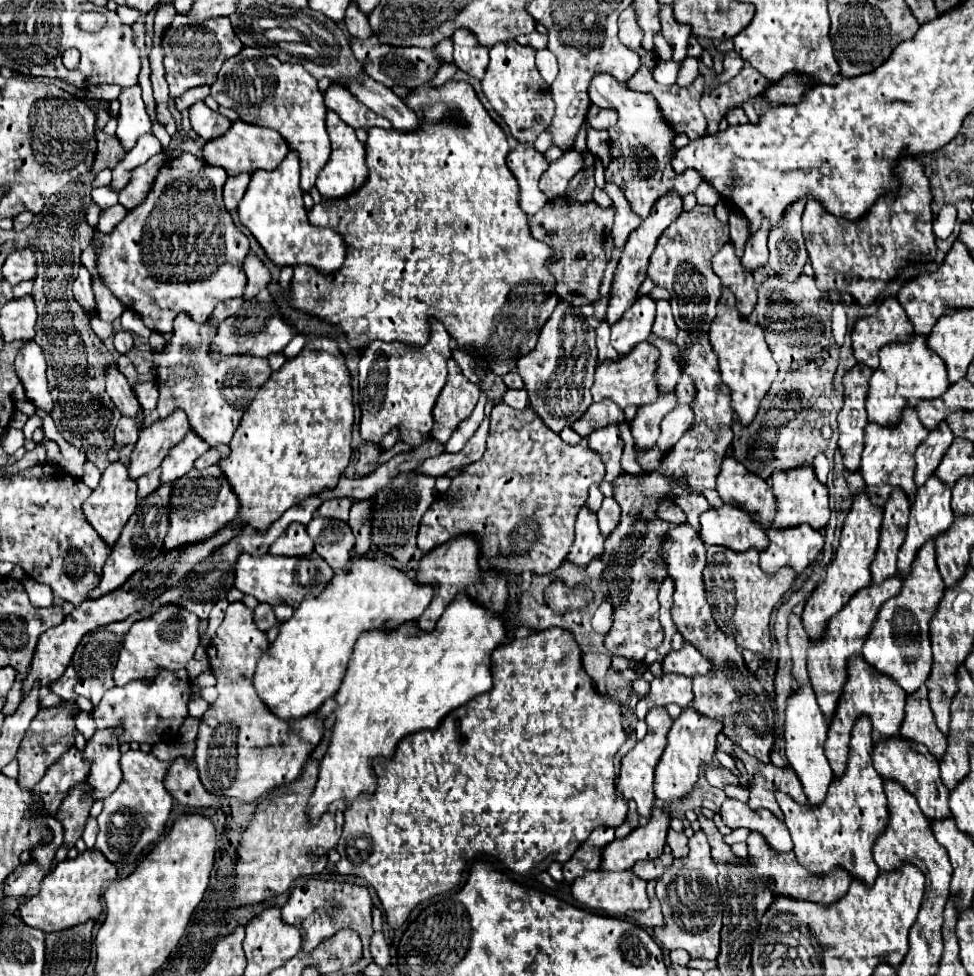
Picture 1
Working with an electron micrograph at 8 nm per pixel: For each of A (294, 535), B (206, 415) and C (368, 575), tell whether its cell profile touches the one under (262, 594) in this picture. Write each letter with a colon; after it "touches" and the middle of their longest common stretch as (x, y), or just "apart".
A: touches (288, 556)
B: apart
C: touches (312, 595)

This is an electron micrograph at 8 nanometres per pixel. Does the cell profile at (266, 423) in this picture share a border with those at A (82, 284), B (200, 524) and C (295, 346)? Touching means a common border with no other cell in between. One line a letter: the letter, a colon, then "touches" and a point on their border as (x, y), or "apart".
A: apart
B: touches (231, 489)
C: touches (299, 352)

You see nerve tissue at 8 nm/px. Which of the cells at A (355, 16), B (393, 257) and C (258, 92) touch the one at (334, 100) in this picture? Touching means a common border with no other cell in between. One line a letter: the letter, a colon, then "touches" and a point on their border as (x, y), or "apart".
A: apart
B: touches (380, 128)
C: touches (324, 102)

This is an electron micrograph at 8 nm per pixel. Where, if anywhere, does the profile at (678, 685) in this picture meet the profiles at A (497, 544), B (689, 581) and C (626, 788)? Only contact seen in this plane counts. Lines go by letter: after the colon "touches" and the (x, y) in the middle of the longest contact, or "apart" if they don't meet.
A: apart
B: touches (693, 698)
C: touches (652, 709)

